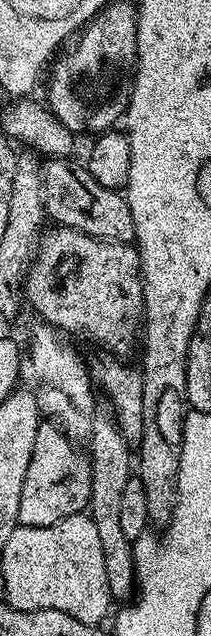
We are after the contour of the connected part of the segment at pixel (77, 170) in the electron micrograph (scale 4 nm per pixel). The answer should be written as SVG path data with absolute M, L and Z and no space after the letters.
M48 158L42 164L39 176L43 186L43 210L52 224L72 227L98 239L114 243L131 243L135 238L133 213L129 213L126 194L114 191L97 181L88 173L86 166L66 159Z

